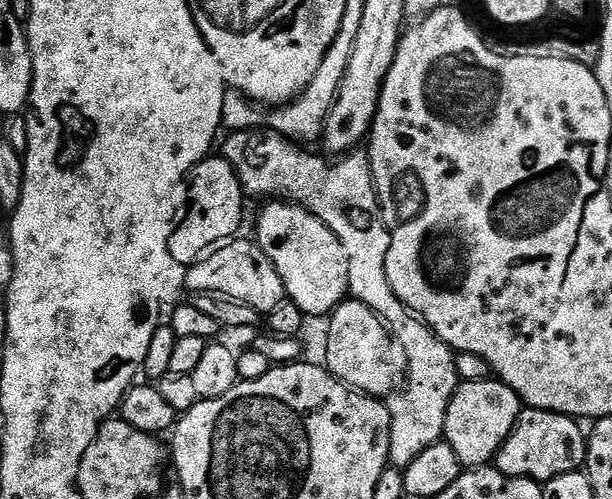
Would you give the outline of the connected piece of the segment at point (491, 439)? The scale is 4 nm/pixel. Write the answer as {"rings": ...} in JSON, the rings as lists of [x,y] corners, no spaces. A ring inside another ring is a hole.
{"rings":[[[490,378],[479,382],[458,383],[457,393],[451,398],[446,412],[444,443],[455,450],[455,458],[466,469],[488,465],[511,434],[521,417],[523,405],[520,398],[502,380]]]}

